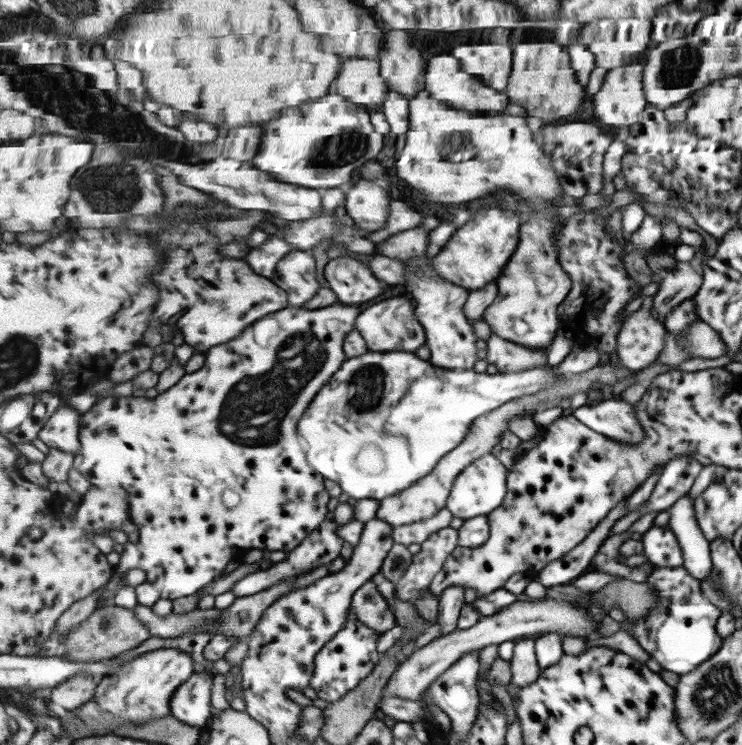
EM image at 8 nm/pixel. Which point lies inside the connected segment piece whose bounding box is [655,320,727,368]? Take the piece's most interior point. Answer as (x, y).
(701, 340)

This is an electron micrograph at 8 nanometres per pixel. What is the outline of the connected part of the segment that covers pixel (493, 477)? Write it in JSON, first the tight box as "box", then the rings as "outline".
{"box":[447,452,510,521],"outline":[[[493,452],[479,458],[473,465],[469,465],[458,476],[451,491],[447,508],[454,517],[463,518],[465,521],[481,516],[488,516],[499,509],[506,501],[509,492],[508,477],[510,471]]]}

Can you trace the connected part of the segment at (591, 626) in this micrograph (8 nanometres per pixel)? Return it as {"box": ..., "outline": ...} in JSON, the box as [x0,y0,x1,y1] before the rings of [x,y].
{"box":[385,598,599,702],"outline":[[[521,598],[502,613],[495,616],[481,616],[478,623],[471,628],[457,629],[452,634],[433,639],[424,647],[415,650],[399,665],[385,687],[391,691],[392,696],[422,702],[422,693],[469,652],[486,650],[491,644],[501,644],[507,640],[516,642],[523,638],[538,637],[551,632],[559,632],[569,637],[580,637],[587,642],[599,636],[597,625],[598,623],[593,622],[593,618],[587,612],[575,608],[573,603],[557,602],[557,600],[547,598],[540,601]]]}

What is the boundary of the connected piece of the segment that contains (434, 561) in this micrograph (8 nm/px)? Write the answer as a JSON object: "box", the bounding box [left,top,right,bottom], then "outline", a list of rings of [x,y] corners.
{"box":[395,526,459,625],"outline":[[[450,526],[439,530],[439,532],[433,534],[423,542],[421,545],[422,549],[414,555],[411,566],[409,566],[407,572],[403,575],[403,578],[395,584],[395,592],[398,595],[398,598],[403,602],[413,604],[418,611],[418,614],[425,622],[429,622],[429,625],[434,623],[437,624],[439,620],[440,597],[423,592],[429,590],[436,574],[444,568],[449,556],[453,554],[459,545],[459,534],[457,530],[450,528]]]}

